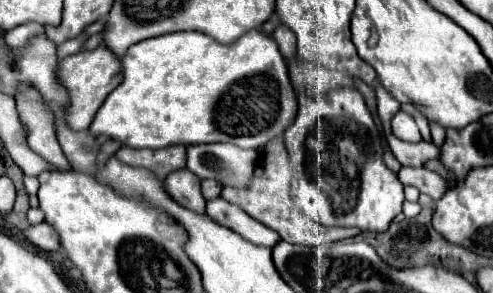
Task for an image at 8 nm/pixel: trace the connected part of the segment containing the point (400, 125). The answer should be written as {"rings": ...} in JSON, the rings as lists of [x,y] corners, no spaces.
{"rings":[[[400,110],[392,118],[392,134],[404,142],[414,142],[414,140],[418,140],[418,126],[410,114]]]}

